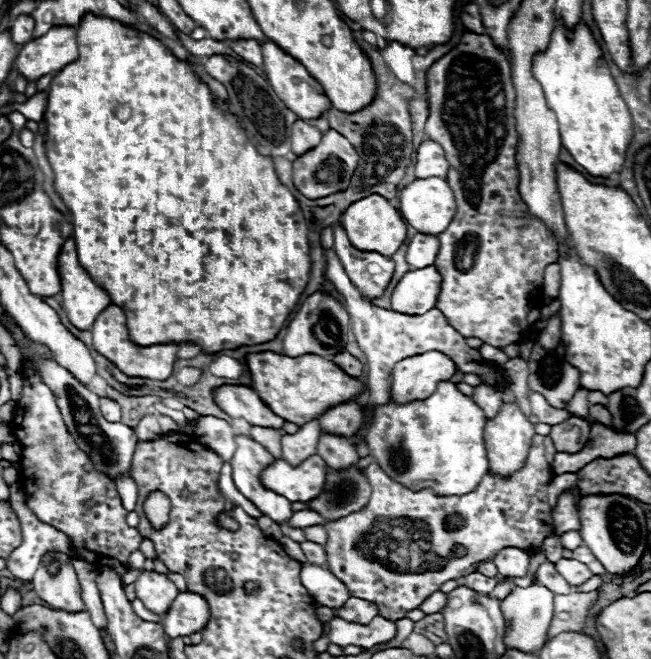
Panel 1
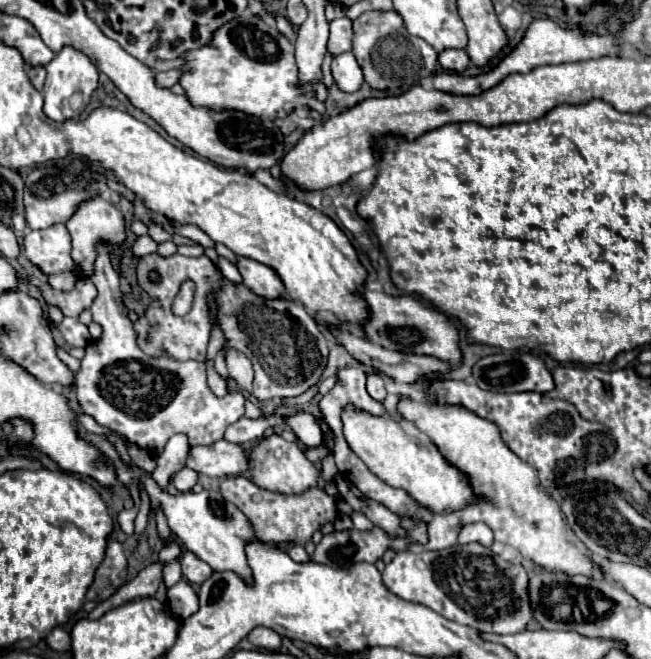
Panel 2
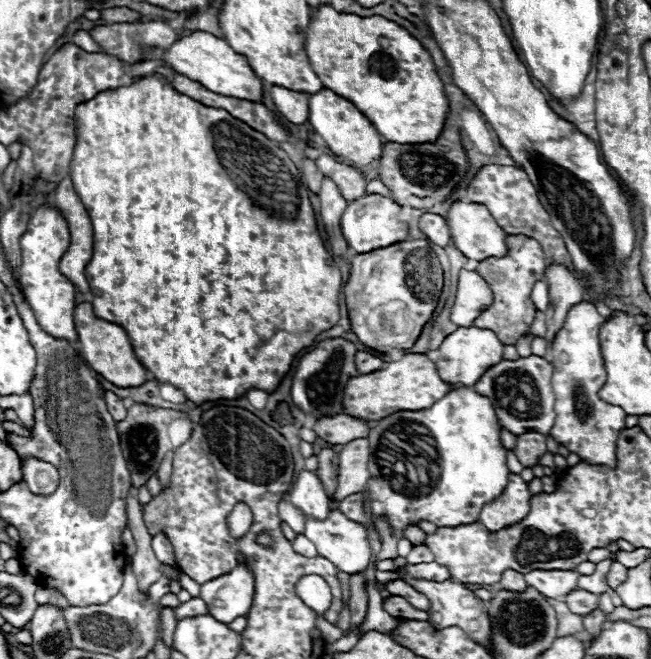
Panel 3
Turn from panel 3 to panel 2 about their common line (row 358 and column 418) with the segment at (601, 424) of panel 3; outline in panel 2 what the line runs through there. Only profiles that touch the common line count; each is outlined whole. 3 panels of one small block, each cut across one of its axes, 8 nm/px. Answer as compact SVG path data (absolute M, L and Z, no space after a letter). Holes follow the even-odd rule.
M478 542L446 550L406 550L398 552L384 568L382 580L396 596L418 602L448 620L476 628L488 634L524 632L534 622L528 598L528 572L520 564L512 564ZM516 594L516 608L514 608Z

